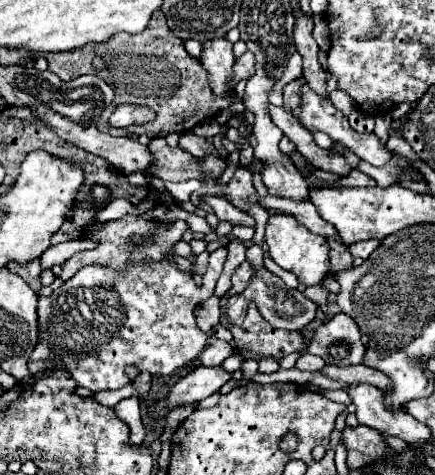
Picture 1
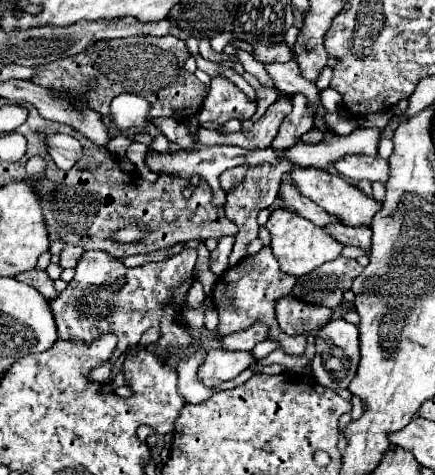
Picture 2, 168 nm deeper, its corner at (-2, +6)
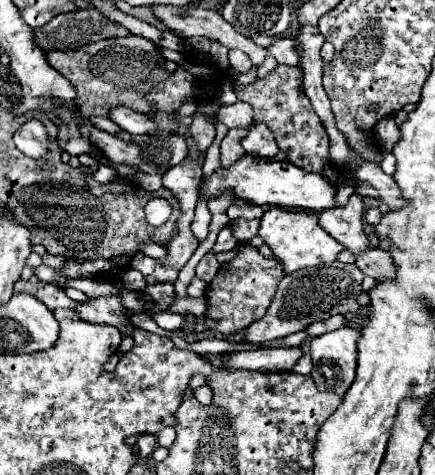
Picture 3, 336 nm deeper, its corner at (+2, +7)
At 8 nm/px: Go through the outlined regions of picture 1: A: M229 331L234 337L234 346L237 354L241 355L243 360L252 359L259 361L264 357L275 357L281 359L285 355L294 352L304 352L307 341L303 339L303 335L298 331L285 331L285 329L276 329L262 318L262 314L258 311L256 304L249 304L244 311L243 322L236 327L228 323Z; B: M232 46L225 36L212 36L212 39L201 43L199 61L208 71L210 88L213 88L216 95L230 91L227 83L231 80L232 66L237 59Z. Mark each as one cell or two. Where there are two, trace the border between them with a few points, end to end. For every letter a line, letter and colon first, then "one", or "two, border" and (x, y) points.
A: one
B: one

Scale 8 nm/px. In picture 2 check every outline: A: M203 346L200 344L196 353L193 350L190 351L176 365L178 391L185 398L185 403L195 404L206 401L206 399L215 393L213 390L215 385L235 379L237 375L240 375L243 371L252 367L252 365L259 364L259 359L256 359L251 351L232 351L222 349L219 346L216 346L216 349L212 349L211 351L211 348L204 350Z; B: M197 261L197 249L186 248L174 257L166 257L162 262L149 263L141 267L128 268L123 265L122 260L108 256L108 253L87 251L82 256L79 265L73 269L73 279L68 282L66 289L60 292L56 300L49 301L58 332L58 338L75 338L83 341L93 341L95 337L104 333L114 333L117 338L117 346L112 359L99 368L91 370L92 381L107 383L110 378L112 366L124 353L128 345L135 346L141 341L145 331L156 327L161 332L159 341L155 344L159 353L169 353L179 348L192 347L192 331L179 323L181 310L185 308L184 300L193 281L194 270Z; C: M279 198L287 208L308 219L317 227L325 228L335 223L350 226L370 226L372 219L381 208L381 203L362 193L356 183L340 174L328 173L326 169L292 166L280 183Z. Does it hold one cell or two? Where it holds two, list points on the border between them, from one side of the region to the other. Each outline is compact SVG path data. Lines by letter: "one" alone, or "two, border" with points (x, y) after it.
A: two, border (208, 349), (197, 371), (197, 377), (202, 383), (212, 388)
B: one
C: two, border (289, 174), (288, 179), (301, 195), (306, 196), (328, 213), (333, 214), (341, 222)

